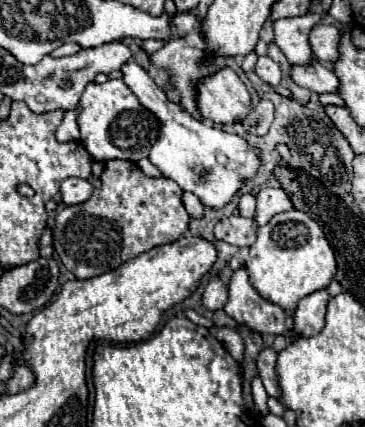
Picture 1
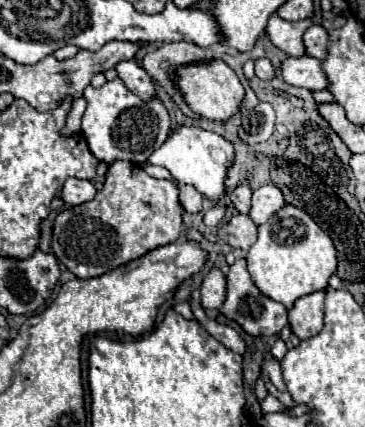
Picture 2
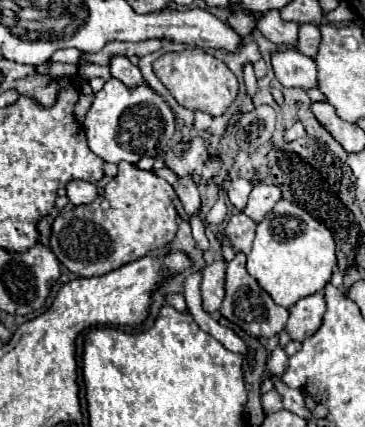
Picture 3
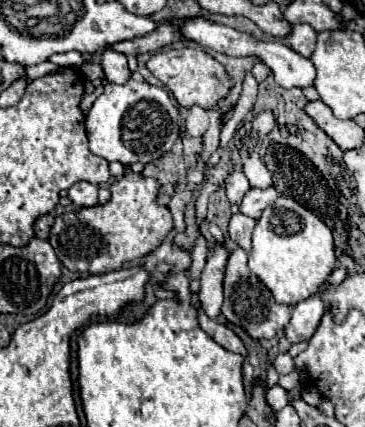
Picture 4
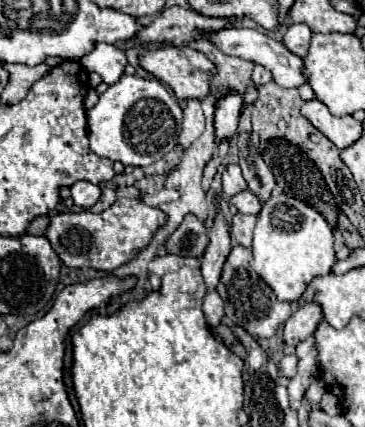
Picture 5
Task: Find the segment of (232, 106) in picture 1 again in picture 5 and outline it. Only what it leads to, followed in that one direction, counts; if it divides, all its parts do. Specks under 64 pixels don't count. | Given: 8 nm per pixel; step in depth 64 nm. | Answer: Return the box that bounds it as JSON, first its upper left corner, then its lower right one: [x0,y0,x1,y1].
[140,46,216,100]

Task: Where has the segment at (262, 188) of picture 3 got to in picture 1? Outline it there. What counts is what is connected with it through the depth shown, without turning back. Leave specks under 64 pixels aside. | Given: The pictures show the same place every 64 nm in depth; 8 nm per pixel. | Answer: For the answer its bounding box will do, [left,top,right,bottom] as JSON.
[256,188,292,226]

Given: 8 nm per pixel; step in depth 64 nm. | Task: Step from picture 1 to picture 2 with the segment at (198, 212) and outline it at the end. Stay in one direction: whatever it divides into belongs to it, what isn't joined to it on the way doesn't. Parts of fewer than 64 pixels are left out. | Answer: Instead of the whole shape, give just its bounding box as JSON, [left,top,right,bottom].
[178,184,202,213]

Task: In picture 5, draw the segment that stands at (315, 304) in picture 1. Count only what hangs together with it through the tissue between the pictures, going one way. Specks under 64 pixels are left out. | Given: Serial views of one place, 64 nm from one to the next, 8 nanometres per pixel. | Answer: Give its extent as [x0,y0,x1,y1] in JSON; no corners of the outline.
[284,302,322,346]

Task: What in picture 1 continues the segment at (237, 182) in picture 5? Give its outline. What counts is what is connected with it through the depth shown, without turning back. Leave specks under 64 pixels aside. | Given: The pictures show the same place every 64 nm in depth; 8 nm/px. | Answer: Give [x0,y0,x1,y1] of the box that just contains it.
[238,194,256,218]

